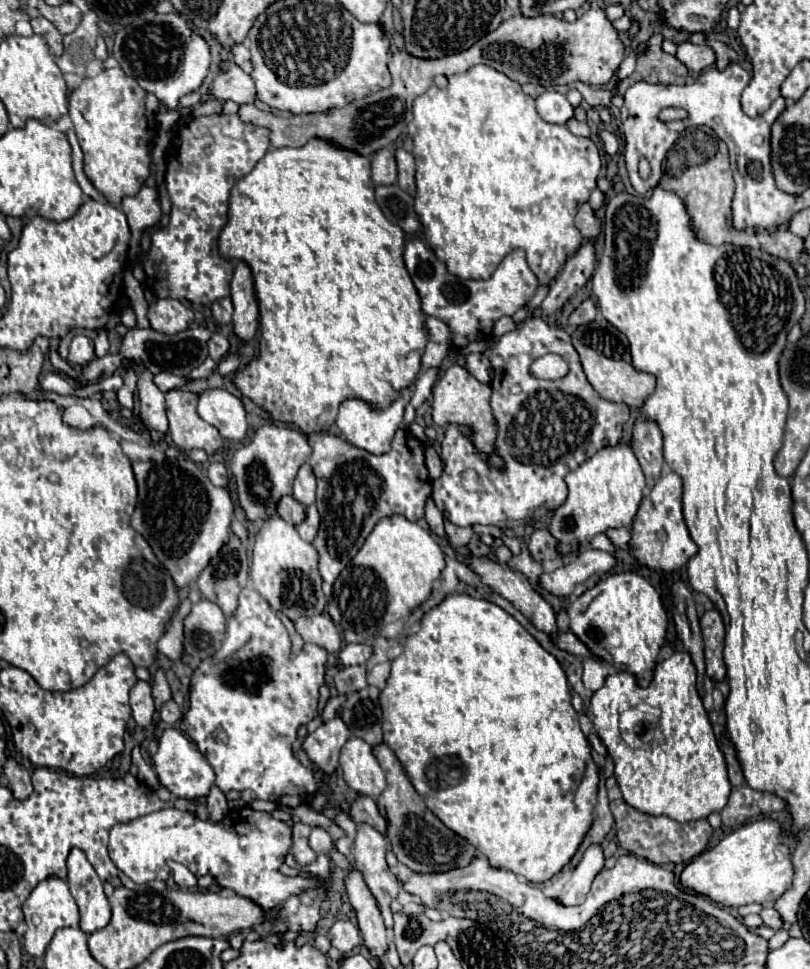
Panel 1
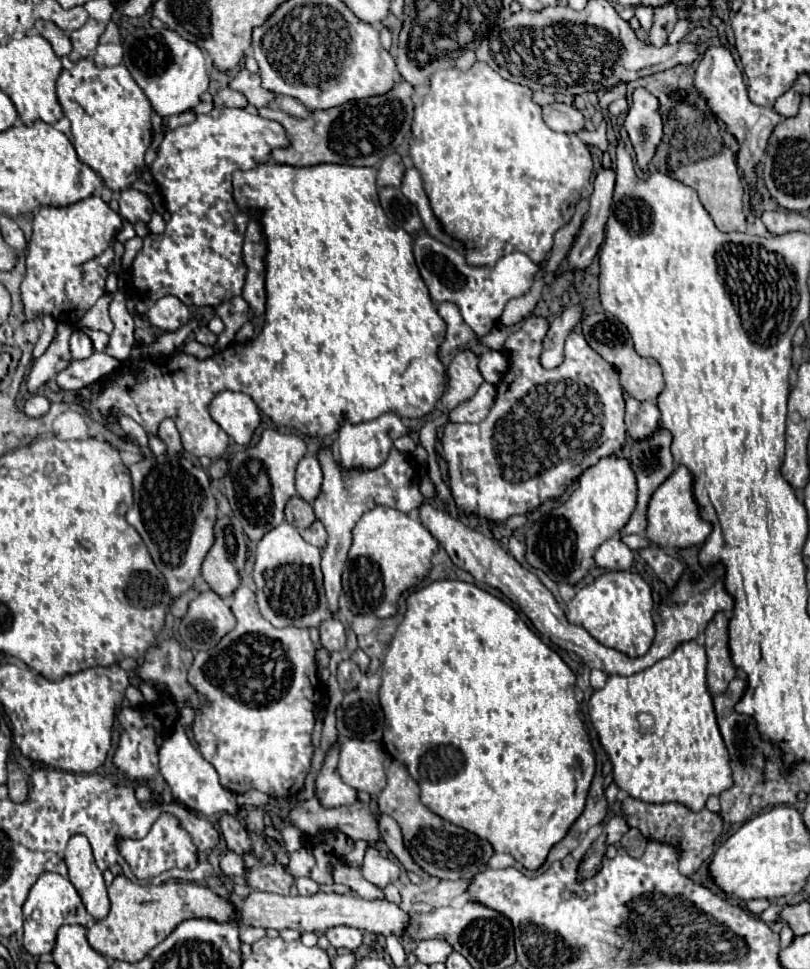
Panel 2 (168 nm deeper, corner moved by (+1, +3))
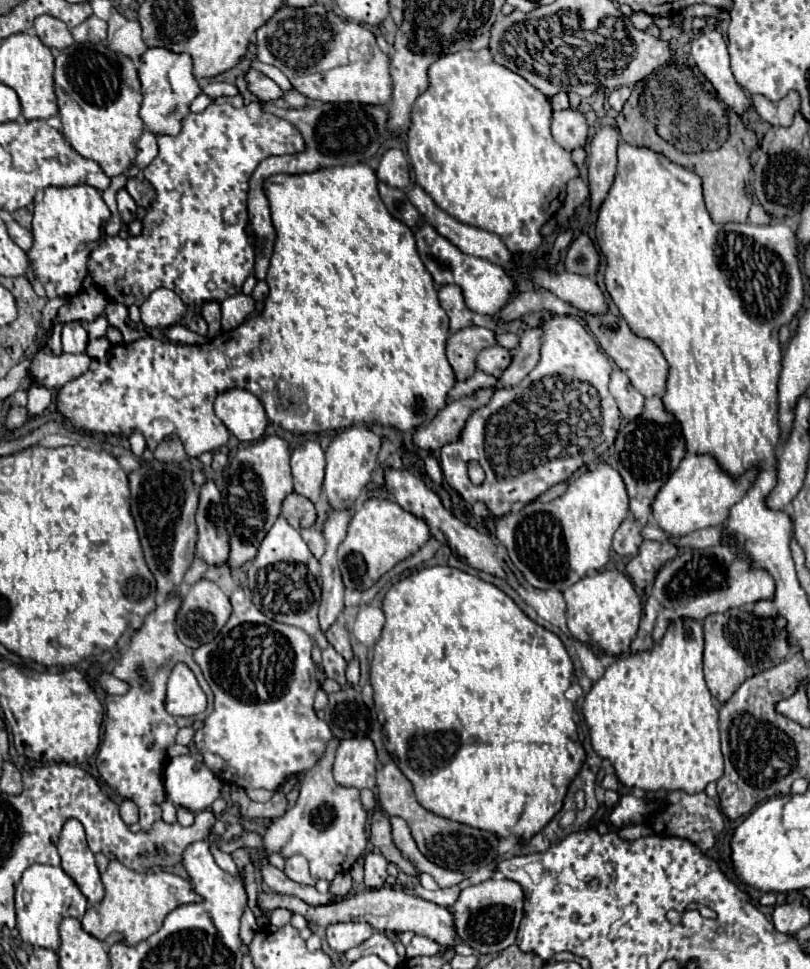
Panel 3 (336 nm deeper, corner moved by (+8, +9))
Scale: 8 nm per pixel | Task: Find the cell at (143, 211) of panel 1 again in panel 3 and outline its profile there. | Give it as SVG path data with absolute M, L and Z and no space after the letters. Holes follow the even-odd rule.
M120 189L118 191L118 215L120 215L120 219L122 219L122 223L130 223L130 221L134 221L136 219L136 203L134 203L134 199L130 197L130 193L126 191L126 189Z

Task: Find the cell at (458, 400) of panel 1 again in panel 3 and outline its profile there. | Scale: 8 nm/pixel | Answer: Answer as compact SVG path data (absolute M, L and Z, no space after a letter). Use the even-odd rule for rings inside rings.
M466 327L448 337L446 355L456 379L468 379L476 369L476 357L484 347L496 345L496 333L486 327Z

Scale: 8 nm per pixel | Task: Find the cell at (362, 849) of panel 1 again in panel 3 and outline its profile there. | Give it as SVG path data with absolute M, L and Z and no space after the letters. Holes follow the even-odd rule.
M368 853L364 859L366 859L366 863L364 863L364 885L370 889L382 887L386 883L386 877L388 877L388 873L386 873L388 861L376 853Z

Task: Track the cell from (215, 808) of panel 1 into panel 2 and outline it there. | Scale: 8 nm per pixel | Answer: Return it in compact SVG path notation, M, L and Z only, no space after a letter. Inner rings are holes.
M223 813L219 817L219 827L221 827L221 835L223 835L223 839L231 851L241 855L241 853L251 849L251 839L249 839L245 827L237 821L237 817Z

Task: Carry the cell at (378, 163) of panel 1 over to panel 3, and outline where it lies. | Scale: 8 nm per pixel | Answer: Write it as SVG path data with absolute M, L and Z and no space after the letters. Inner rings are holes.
M388 149L380 161L380 167L376 171L378 179L388 183L390 187L406 189L410 181L410 169L408 169L408 159L400 149Z

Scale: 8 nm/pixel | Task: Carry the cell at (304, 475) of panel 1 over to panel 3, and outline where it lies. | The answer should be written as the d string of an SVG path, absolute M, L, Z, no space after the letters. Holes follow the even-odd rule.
M316 439L298 445L290 457L294 491L316 503L322 495L324 481L324 451Z

